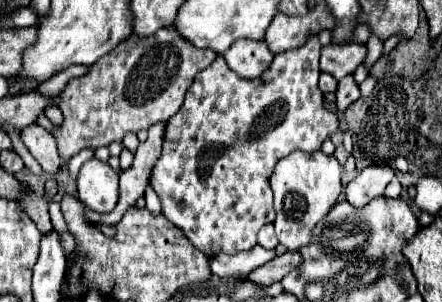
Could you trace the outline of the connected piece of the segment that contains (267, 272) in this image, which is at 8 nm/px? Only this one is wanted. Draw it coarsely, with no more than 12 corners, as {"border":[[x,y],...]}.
{"border":[[285,252],[249,274],[255,284],[271,286],[303,262],[299,252]]}

